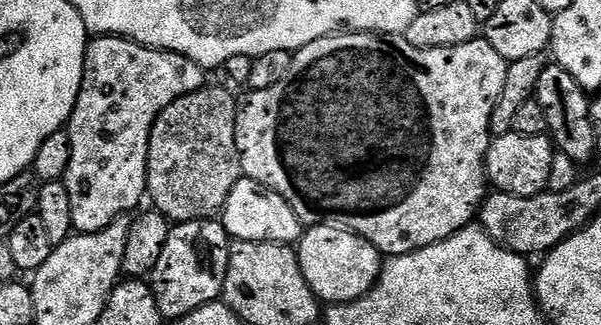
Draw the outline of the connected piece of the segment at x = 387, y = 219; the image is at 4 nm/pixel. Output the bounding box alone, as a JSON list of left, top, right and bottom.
[235,32,508,256]

